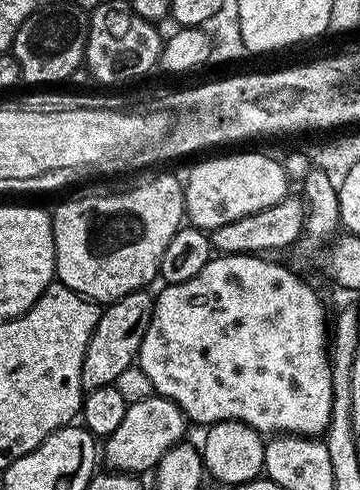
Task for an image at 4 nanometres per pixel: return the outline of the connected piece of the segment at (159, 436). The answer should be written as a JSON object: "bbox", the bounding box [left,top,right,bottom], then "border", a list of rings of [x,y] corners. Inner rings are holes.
{"bbox":[106,394,189,473],"border":[[[151,394],[147,399],[129,403],[125,409],[125,417],[121,417],[121,425],[106,436],[108,468],[119,473],[150,472],[159,464],[161,457],[169,448],[184,438],[189,428],[189,420],[183,410],[172,399],[164,399],[162,395]]]}

